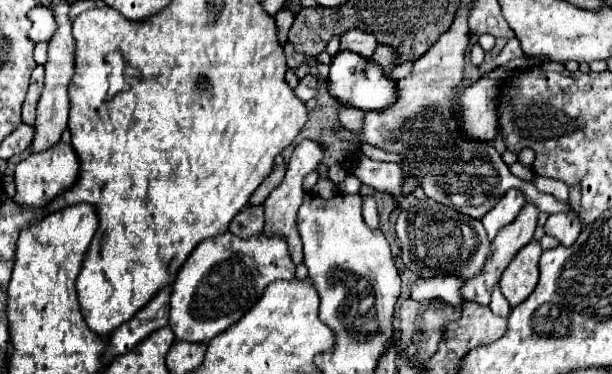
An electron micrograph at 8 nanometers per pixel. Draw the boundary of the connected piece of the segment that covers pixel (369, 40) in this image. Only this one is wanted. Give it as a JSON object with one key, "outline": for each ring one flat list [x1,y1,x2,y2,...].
{"outline":[[348,30,344,36,340,36,340,50,358,52,364,58,372,58,376,46,376,38,364,30]]}

